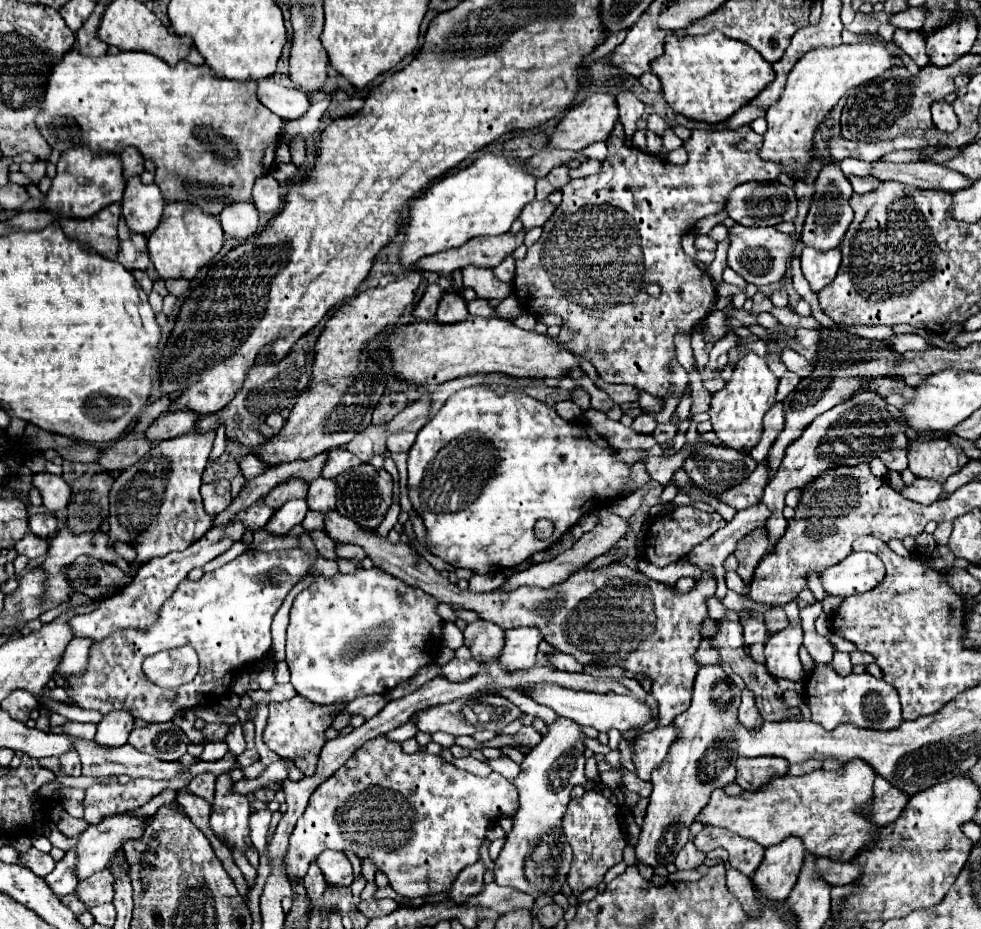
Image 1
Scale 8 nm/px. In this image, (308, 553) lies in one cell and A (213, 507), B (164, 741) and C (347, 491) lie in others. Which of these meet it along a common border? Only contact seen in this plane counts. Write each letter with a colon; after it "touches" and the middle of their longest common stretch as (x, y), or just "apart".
A: apart
B: touches (159, 722)
C: apart

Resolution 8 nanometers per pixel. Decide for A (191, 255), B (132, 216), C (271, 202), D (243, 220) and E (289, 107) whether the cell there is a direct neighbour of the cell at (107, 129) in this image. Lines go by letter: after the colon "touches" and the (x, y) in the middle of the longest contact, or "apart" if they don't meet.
A: touches (195, 205)
B: touches (160, 191)
C: touches (255, 182)
D: touches (230, 203)
E: touches (267, 107)

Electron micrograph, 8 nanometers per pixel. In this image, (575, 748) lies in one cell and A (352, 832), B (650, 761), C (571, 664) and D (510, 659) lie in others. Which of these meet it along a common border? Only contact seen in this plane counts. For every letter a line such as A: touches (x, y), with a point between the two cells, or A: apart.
A: touches (516, 796)
B: apart
C: apart
D: apart

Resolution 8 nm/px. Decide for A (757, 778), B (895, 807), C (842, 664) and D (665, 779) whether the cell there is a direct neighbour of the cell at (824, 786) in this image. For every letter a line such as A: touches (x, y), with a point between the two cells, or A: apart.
A: touches (766, 783)
B: touches (872, 794)
C: apart
D: touches (708, 801)

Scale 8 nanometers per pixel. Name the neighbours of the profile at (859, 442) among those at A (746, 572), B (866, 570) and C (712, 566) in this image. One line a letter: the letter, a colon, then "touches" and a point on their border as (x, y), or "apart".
A: touches (768, 538)
B: apart
C: touches (771, 511)

